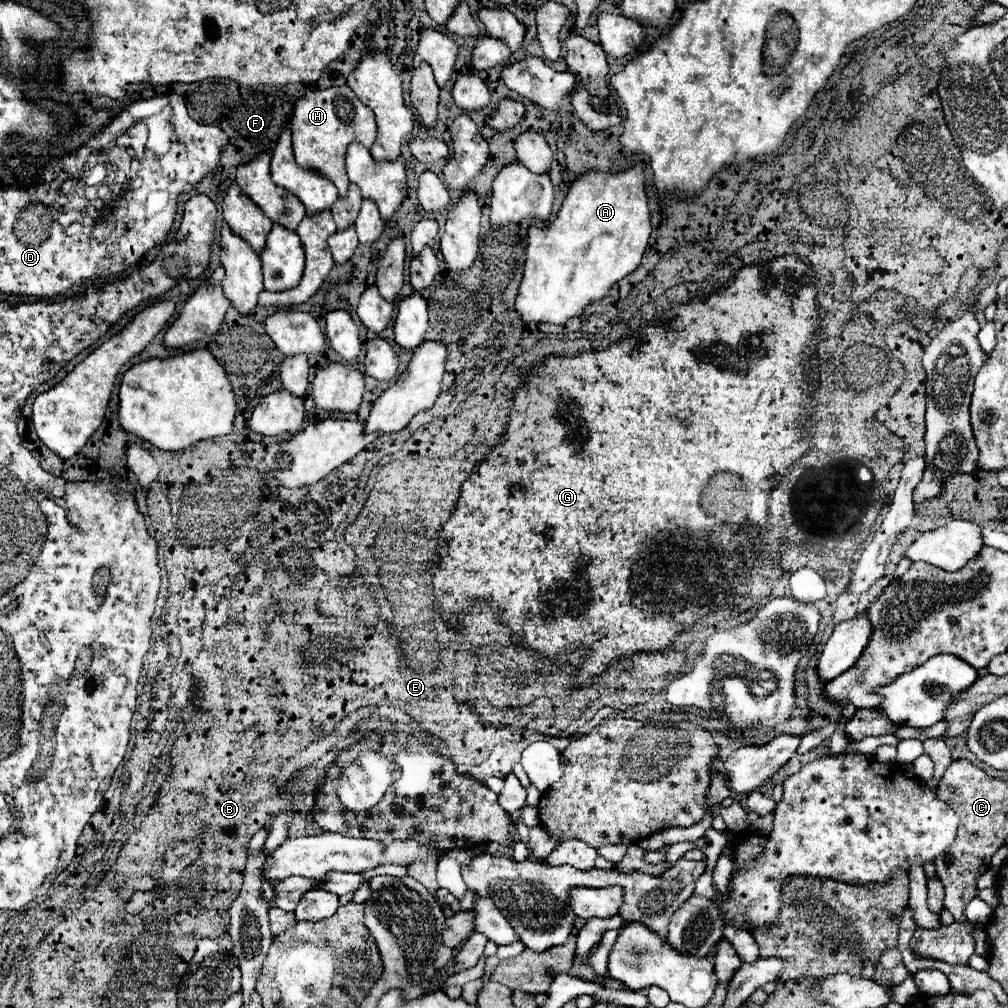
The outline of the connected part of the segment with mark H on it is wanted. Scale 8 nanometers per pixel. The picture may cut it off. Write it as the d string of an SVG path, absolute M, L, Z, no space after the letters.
M332 86L326 90L308 90L302 100L298 100L294 108L294 116L290 122L294 156L300 168L318 172L334 182L338 194L344 196L348 192L348 176L346 176L346 150L352 142L360 142L366 148L372 148L376 142L376 120L374 112L366 108L358 96L348 86Z

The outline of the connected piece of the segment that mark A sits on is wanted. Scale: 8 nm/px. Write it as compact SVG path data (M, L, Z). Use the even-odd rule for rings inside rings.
M636 164L630 170L620 174L606 172L588 172L572 182L568 196L564 198L560 212L552 224L546 228L530 226L528 230L528 248L526 248L526 264L524 278L516 296L516 312L524 322L550 322L564 324L574 316L582 316L584 308L596 300L608 296L610 288L632 274L642 260L650 238L650 208L644 190L644 166Z

